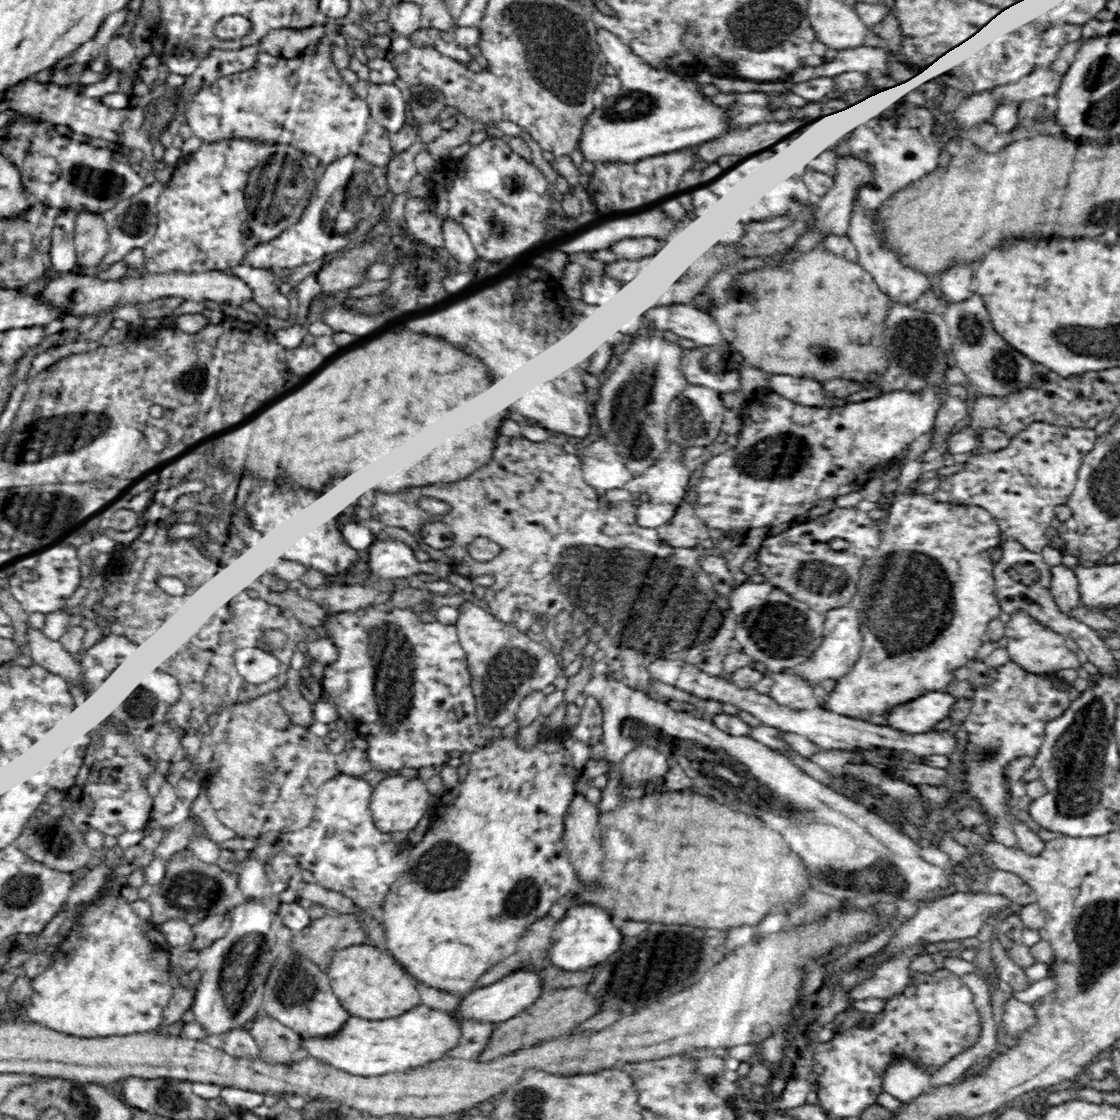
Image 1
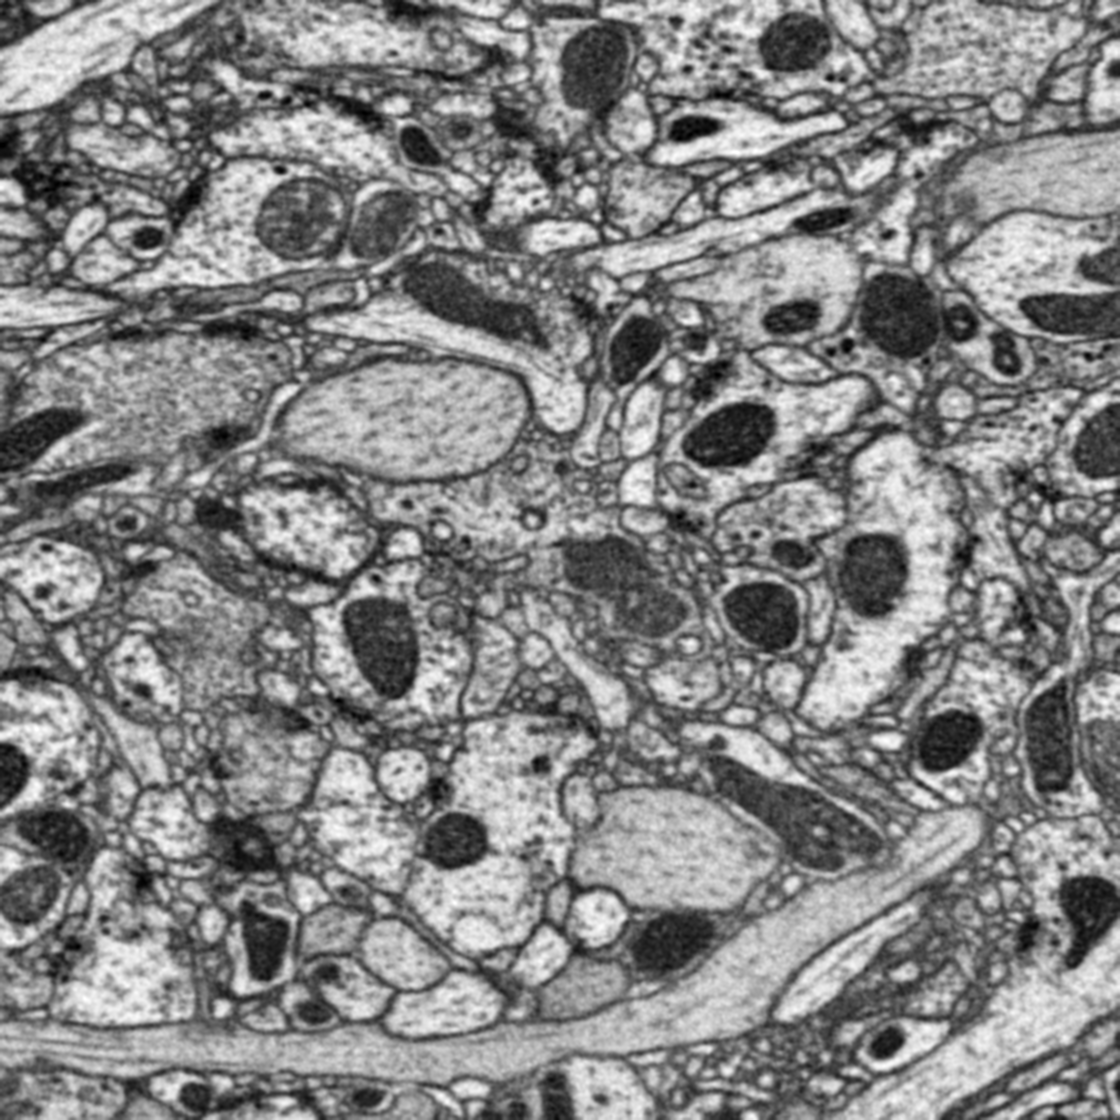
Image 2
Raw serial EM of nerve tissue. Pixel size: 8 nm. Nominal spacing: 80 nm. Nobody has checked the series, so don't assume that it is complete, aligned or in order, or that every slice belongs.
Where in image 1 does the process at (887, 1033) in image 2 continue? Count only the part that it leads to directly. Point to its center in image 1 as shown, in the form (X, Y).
(904, 1081)

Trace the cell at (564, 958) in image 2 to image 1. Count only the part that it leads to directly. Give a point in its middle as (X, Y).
(513, 995)

